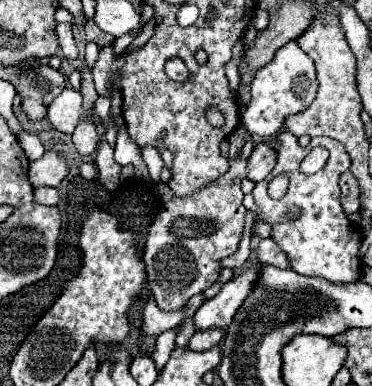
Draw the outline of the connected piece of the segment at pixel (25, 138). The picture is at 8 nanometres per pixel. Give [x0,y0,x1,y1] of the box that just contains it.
[18,131,44,161]

